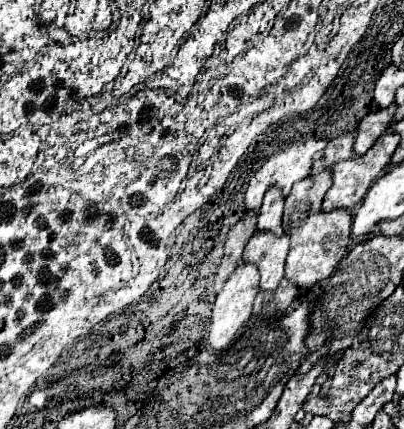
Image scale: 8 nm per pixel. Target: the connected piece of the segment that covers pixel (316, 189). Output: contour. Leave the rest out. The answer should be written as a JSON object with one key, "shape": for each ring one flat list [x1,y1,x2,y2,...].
{"shape":[[324,170,316,176,308,176,296,182,286,196,284,206,284,232,290,236,290,252,286,258,286,278,298,288,312,288,316,282,328,278,340,260,346,256,350,246,352,216,348,210,322,212,322,200,332,186,332,172]]}

